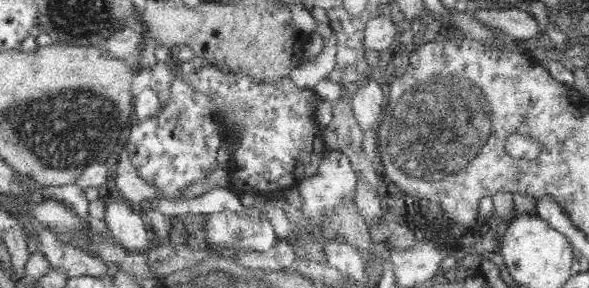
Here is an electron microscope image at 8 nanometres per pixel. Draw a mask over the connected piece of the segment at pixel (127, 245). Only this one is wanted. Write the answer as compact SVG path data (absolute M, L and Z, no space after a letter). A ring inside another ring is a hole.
M114 201L105 205L107 235L127 251L142 253L147 249L148 233L138 208L128 201Z

